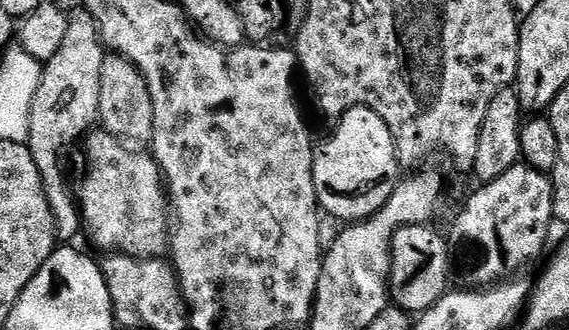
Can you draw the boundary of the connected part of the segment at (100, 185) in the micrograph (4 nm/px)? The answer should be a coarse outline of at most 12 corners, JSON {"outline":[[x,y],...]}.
{"outline":[[96,130],[78,199],[108,254],[160,258],[170,201],[155,156]]}

